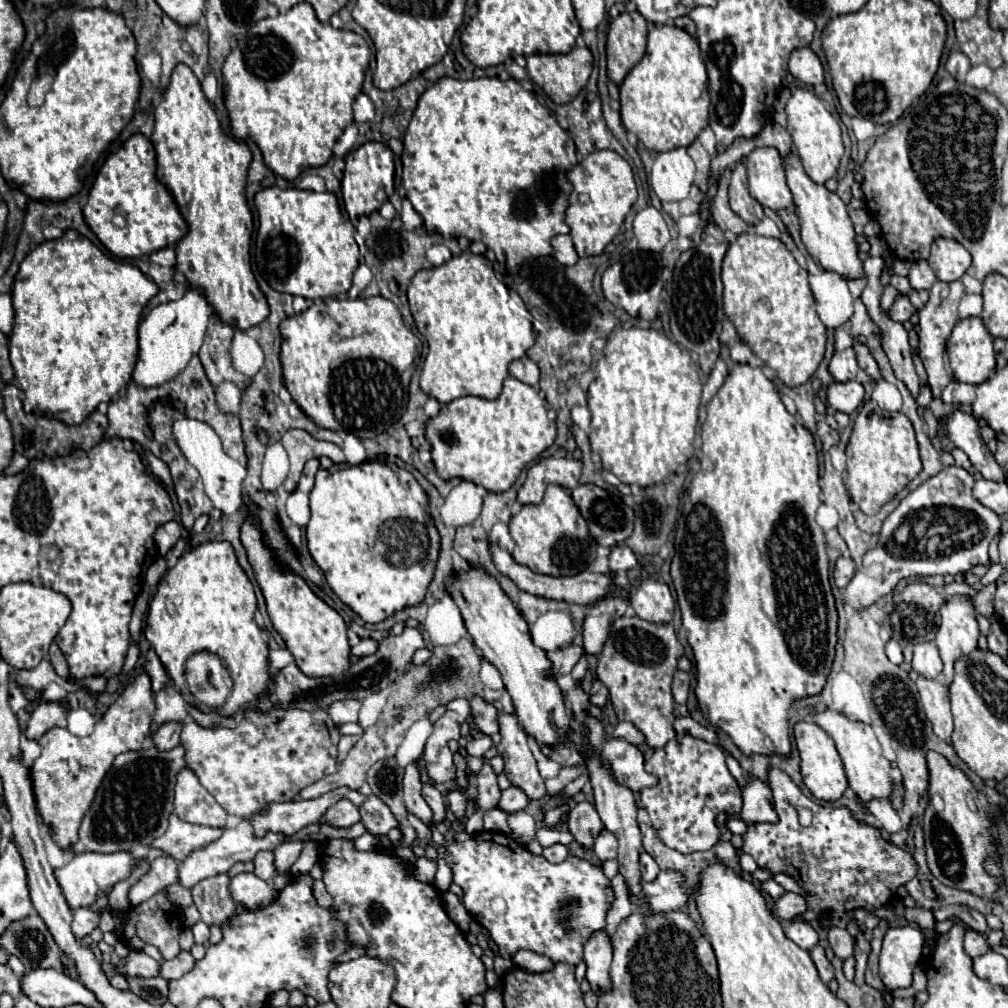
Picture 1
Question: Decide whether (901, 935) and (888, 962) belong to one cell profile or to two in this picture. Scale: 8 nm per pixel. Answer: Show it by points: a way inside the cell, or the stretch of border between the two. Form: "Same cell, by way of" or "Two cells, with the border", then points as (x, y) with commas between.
Same cell, by way of (899, 942)

